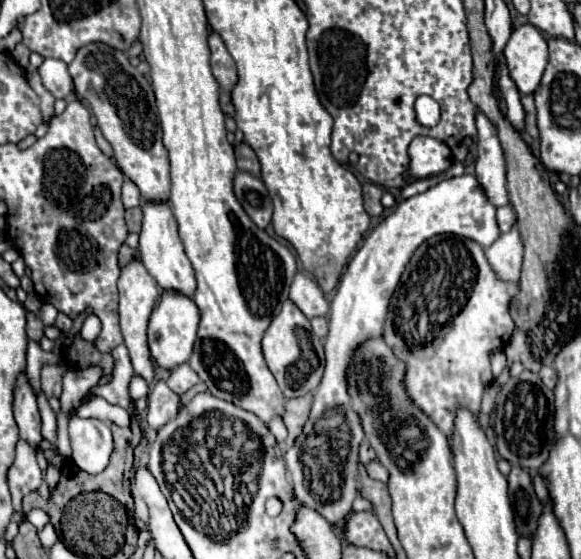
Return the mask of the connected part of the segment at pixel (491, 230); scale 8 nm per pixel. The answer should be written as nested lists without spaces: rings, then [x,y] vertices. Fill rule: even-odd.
[[[475,175],[441,181],[425,193],[401,201],[397,209],[369,233],[363,247],[353,255],[331,301],[329,335],[325,339],[325,373],[315,391],[301,441],[287,449],[285,463],[297,499],[309,509],[315,509],[337,529],[343,529],[347,517],[353,513],[351,505],[357,497],[359,445],[365,439],[359,415],[351,409],[351,397],[347,393],[347,365],[351,363],[351,353],[355,353],[363,341],[383,333],[389,299],[413,251],[439,233],[473,239],[483,249],[501,235],[499,225],[495,225],[495,207],[487,201]]]

